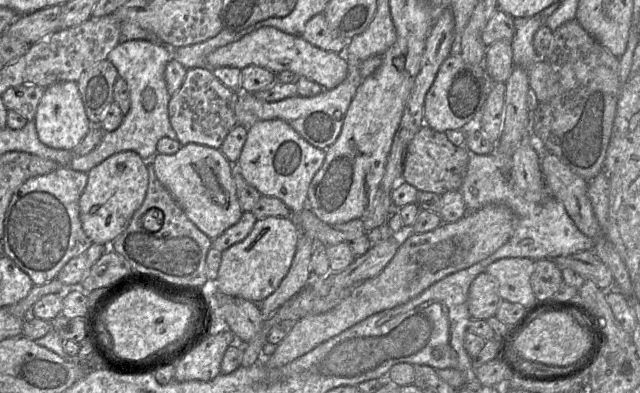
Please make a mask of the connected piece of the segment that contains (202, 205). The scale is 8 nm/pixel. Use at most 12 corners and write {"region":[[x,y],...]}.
{"region":[[188,143],[156,154],[158,180],[212,240],[243,210],[234,165]]}

